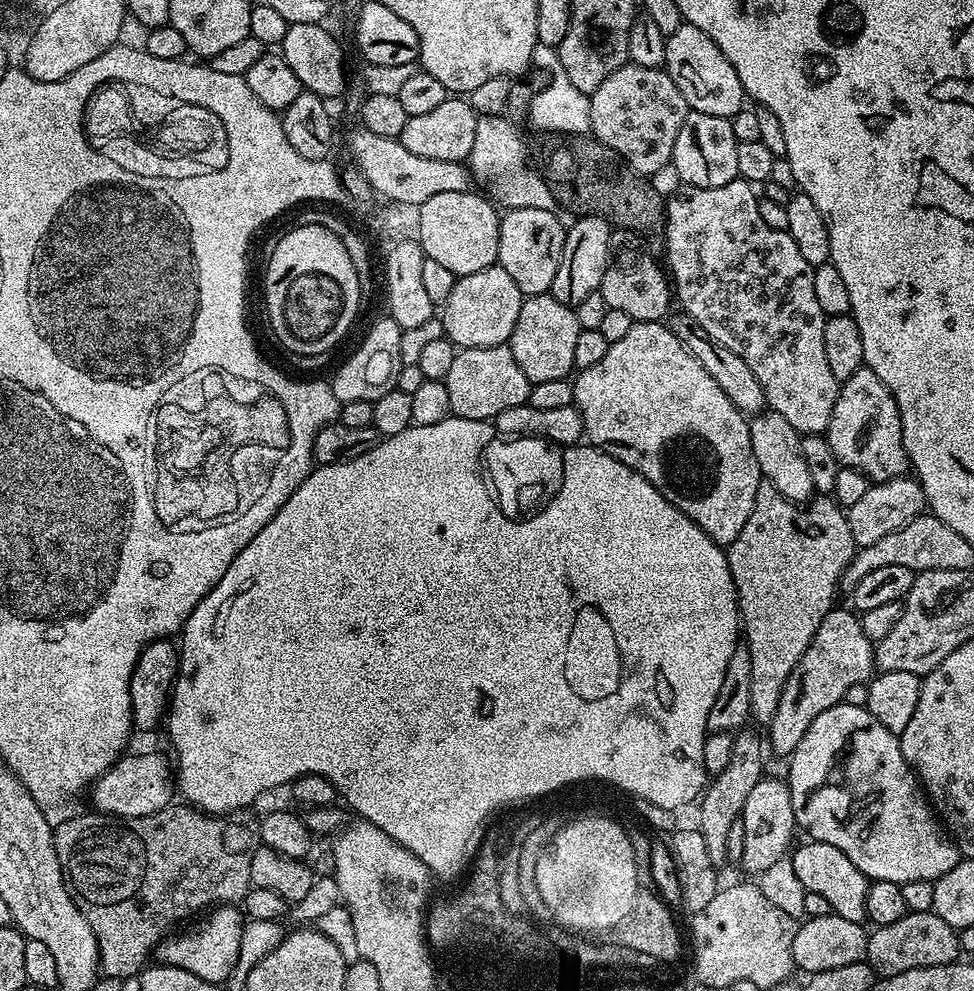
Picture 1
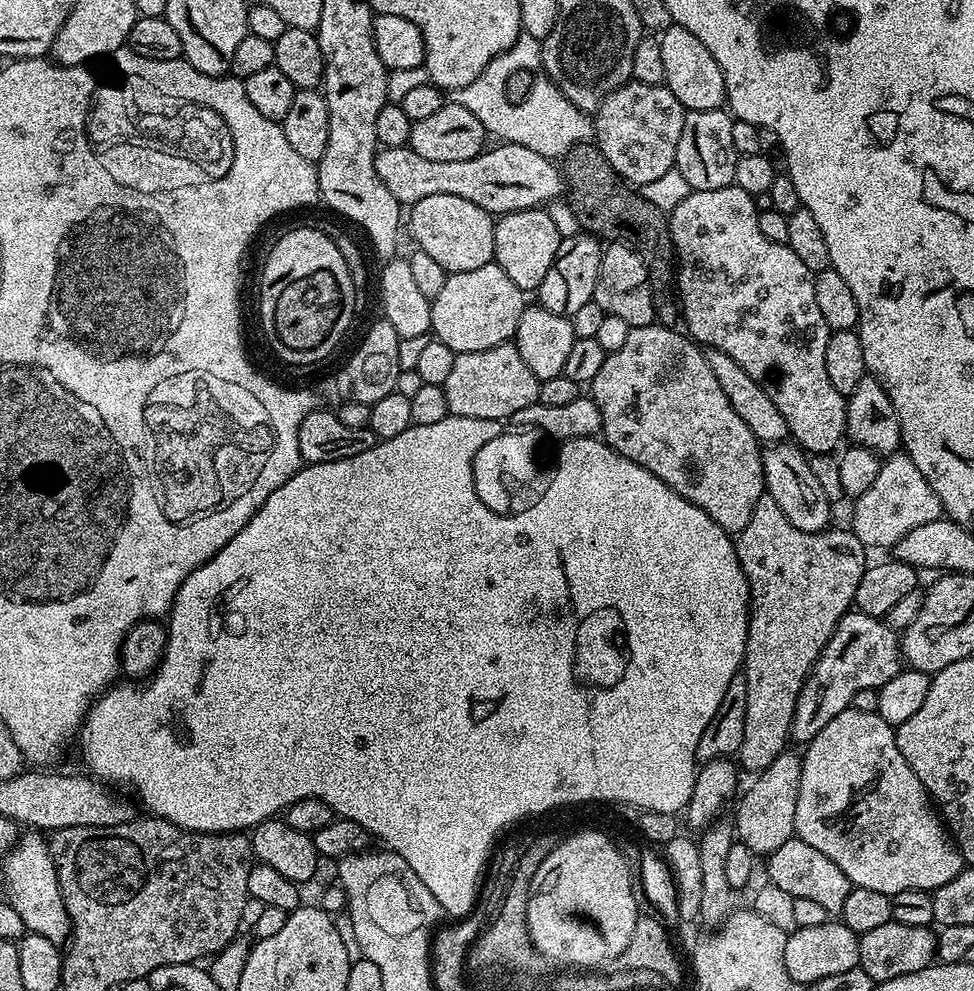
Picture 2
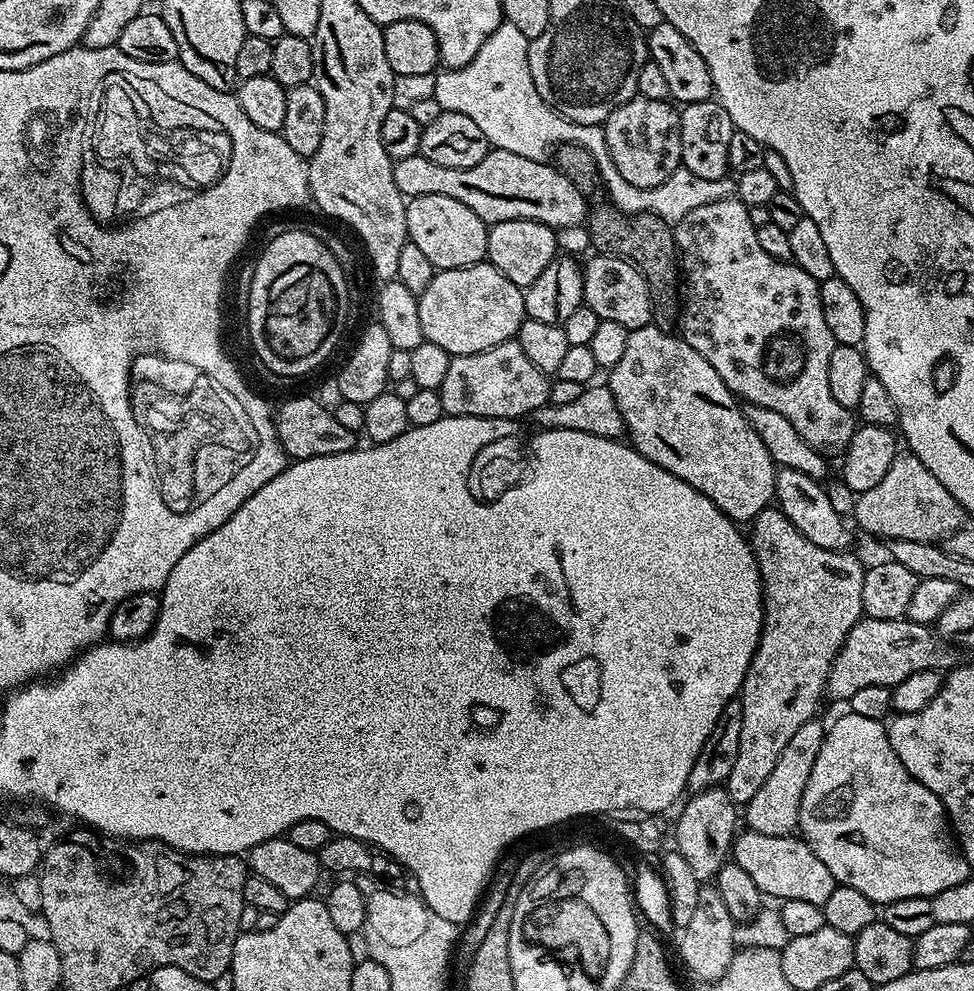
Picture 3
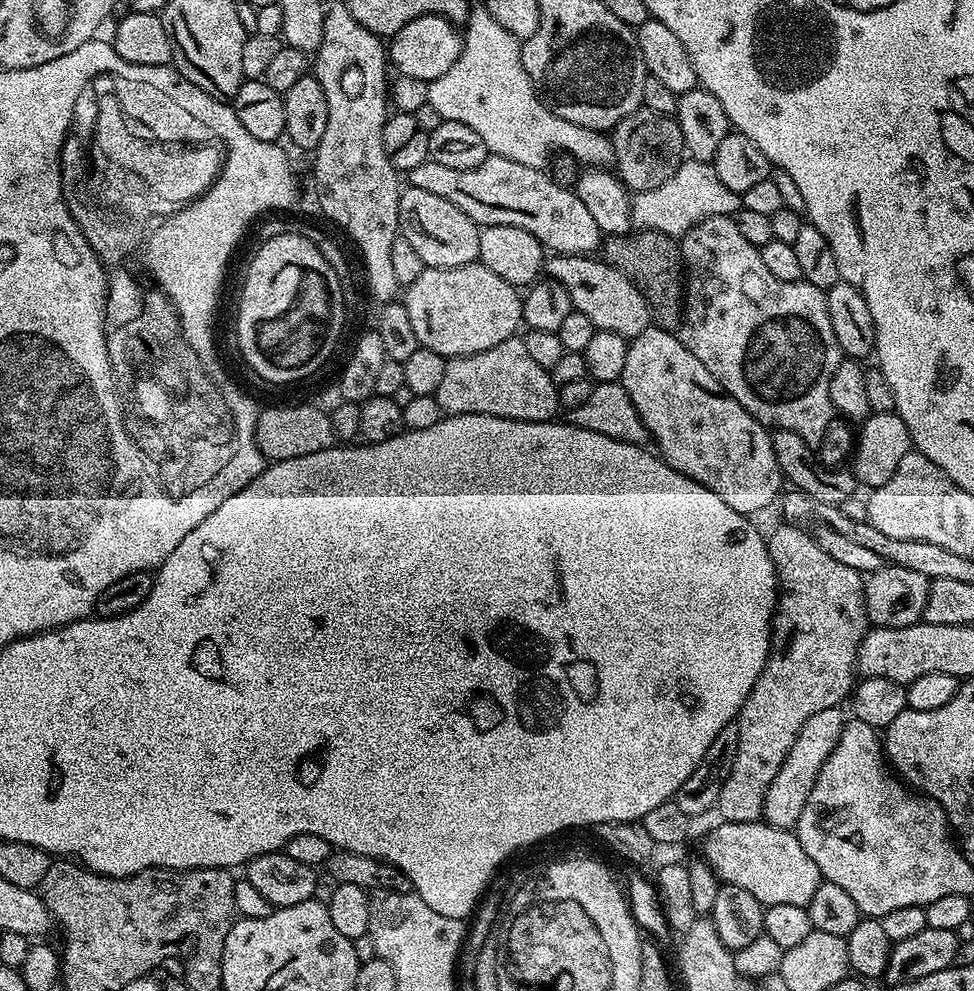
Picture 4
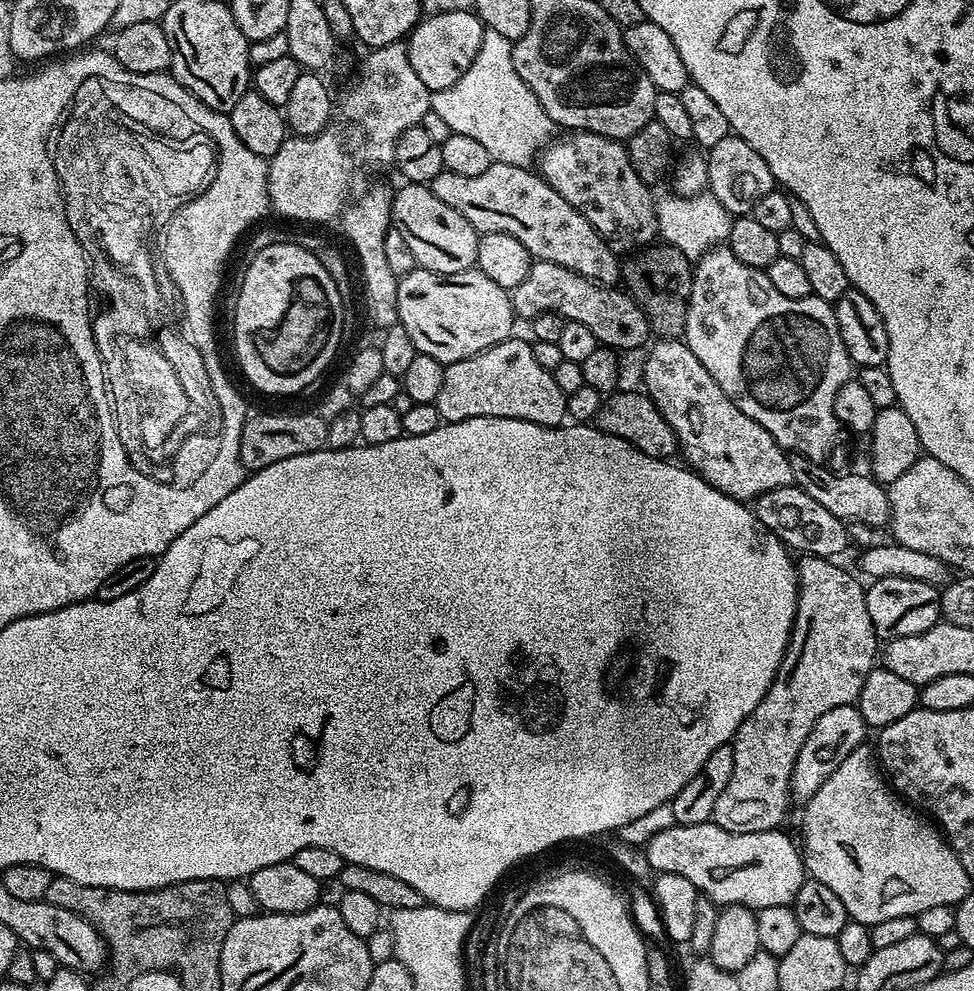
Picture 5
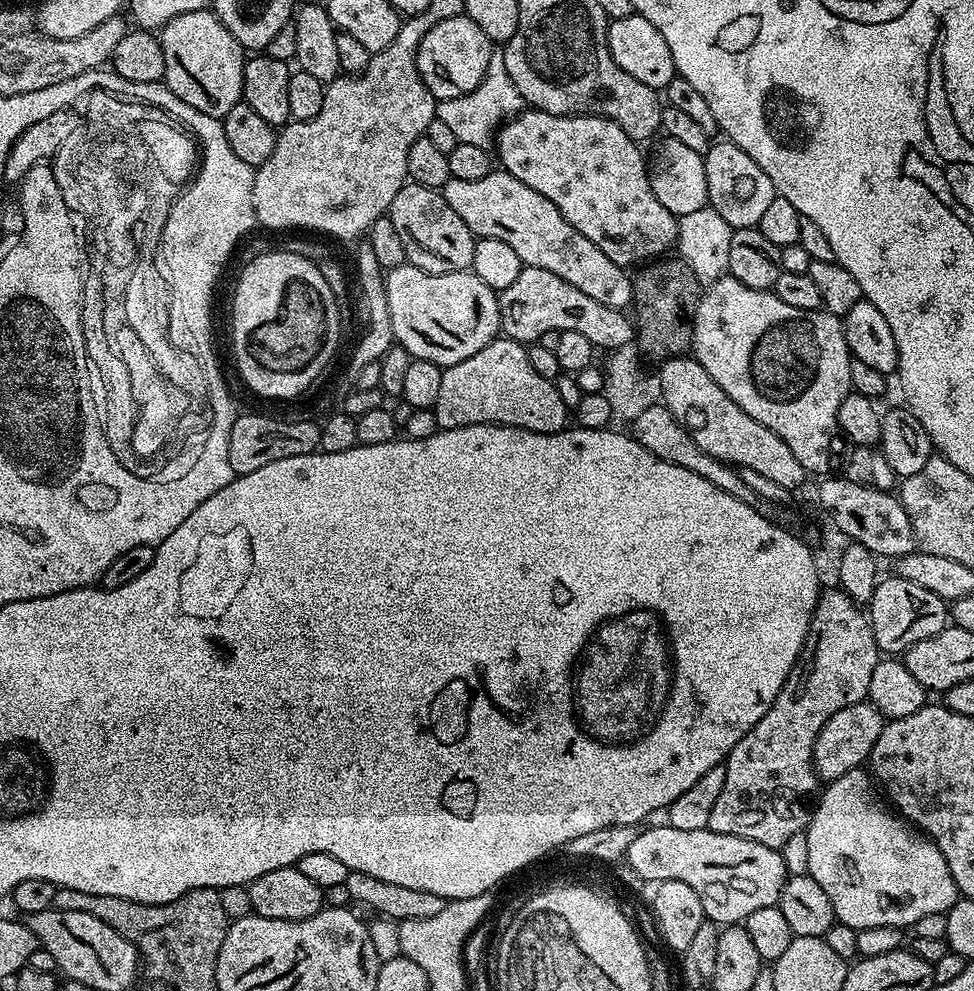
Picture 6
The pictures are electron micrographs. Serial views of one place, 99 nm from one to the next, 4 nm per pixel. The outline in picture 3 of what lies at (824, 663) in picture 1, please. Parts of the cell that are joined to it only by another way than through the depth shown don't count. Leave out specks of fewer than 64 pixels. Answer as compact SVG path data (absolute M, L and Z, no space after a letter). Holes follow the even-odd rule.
M862 618L846 634L846 642L832 663L828 675L829 697L848 702L852 695L866 686L882 686L891 689L902 678L918 674L918 670L951 670L957 667L957 649L947 640L941 640L927 624L916 624L907 618L883 620Z

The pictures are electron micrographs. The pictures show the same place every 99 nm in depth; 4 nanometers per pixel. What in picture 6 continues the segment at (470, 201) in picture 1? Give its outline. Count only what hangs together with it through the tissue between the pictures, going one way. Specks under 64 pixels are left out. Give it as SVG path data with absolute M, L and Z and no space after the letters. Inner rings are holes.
M409 182L402 190L398 190L398 194L394 194L394 202L386 214L398 230L400 241L406 250L407 263L423 272L462 272L471 269L477 237L472 235L466 222L462 222L462 218L450 210L443 191Z

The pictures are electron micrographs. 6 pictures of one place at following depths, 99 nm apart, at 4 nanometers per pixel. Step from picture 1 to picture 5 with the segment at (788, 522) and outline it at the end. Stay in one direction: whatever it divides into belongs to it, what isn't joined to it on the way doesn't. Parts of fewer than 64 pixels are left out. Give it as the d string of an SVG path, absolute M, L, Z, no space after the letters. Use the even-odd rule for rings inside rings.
M801 555L796 564L798 602L796 603L792 633L786 646L786 654L778 666L776 677L770 686L770 690L766 690L762 702L758 702L758 706L754 706L752 713L745 718L742 726L738 726L736 735L730 741L734 750L734 774L730 774L730 782L726 782L726 790L722 790L722 794L718 794L718 802L714 802L714 814L711 819L711 823L722 826L722 830L730 830L731 832L771 832L783 825L780 823L783 822L784 815L788 812L788 804L790 805L790 793L792 791L790 778L794 770L794 762L798 762L798 750L802 750L802 742L806 742L810 730L814 730L814 722L818 722L818 718L822 718L822 714L827 714L827 712L834 710L838 706L856 704L859 695L862 693L862 686L865 685L867 675L870 674L873 668L877 667L878 637L874 626L870 622L870 610L866 610L865 585L863 583L860 585L846 569L839 568L836 563L837 561L832 558L824 559L818 556Z

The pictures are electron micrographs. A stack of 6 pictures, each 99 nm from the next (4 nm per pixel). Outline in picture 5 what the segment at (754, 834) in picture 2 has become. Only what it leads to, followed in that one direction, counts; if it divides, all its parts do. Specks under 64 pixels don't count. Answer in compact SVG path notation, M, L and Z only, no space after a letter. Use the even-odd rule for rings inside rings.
M856 704L838 706L827 714L822 714L822 718L814 722L814 730L810 730L806 742L802 742L802 750L798 750L798 762L794 762L790 778L791 799L807 802L810 798L814 798L824 779L834 774L834 770L838 770L842 762L846 762L848 755L865 743L864 735L869 732L870 728L865 724Z

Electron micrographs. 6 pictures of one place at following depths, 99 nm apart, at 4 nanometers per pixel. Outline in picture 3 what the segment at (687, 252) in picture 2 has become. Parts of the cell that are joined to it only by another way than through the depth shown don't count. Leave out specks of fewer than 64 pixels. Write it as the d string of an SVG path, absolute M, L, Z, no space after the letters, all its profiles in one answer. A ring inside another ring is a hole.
M729 198L706 202L702 206L690 210L690 214L686 214L686 218L682 218L674 225L674 231L682 273L682 307L678 328L683 340L694 350L698 350L698 354L702 354L702 358L706 358L706 362L710 362L710 366L714 366L714 370L718 370L718 378L722 378L722 382L731 390L733 396L750 404L778 410L778 414L782 414L782 418L788 419L790 426L794 426L794 430L798 430L798 434L802 434L804 441L812 448L817 450L847 448L850 438L856 433L858 420L849 409L838 406L834 394L830 394L830 381L826 378L826 370L830 367L830 354L834 341L830 334L830 326L826 326L826 318L822 315L820 281L810 278L810 274L806 274L806 270L802 270L798 265L786 260L770 258L770 254L766 254L766 250L762 250L762 245L758 242L756 225L751 221L748 208L741 200Z

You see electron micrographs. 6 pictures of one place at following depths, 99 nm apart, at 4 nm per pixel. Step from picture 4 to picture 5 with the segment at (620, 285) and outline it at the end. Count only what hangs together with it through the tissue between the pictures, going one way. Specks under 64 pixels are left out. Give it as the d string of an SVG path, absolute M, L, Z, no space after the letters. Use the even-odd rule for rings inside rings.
M536 260L530 266L530 274L526 274L526 278L518 282L518 286L510 289L510 295L513 313L519 319L521 316L524 322L531 322L536 316L545 314L582 322L582 326L593 332L597 345L619 350L621 353L628 352L631 348L643 349L649 343L650 329L646 314L627 291L616 286L595 284L593 280L587 280L574 270L566 270L566 266Z

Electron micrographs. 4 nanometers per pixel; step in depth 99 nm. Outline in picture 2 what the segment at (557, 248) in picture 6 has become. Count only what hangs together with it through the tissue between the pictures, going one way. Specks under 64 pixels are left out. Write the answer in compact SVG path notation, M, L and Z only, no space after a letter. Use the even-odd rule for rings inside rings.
M507 142L489 147L466 162L430 162L422 154L414 154L410 147L381 147L374 158L374 170L386 185L386 190L394 194L401 205L411 206L430 194L454 194L454 198L466 198L474 206L502 217L507 212L517 212L527 208L547 206L565 191L562 172L551 159L530 146L518 146Z

